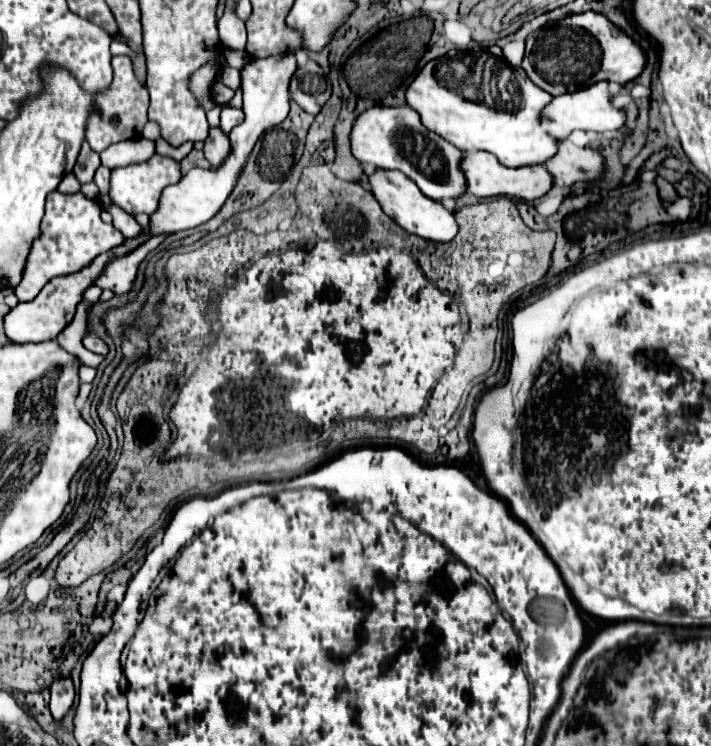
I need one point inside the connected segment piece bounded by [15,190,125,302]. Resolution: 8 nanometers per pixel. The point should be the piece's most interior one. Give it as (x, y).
(72, 234)

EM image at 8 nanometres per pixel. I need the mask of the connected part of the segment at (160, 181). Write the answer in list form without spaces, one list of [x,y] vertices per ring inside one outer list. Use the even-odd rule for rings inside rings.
[[[153,154],[149,158],[149,162],[115,168],[111,172],[111,192],[109,192],[109,196],[117,206],[127,210],[129,214],[139,214],[139,212],[153,214],[157,210],[157,206],[159,206],[159,198],[161,198],[163,188],[167,184],[179,182],[179,178],[181,178],[179,162],[175,162],[173,158],[165,158],[165,156]]]

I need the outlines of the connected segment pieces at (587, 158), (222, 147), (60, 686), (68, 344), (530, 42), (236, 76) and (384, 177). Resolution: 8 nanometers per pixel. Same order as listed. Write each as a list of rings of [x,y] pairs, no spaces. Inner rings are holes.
[[[559,140],[559,152],[551,156],[543,166],[551,170],[551,176],[561,186],[573,186],[575,182],[595,182],[603,174],[603,158],[593,148],[577,148],[569,140]]]
[[[211,128],[207,140],[205,140],[205,158],[211,162],[213,168],[217,168],[225,156],[229,154],[229,138],[221,128]]]
[[[63,676],[63,678],[53,680],[49,690],[51,690],[51,714],[55,720],[61,720],[69,712],[73,698],[75,698],[71,676]]]
[[[83,300],[83,302],[77,306],[77,314],[75,314],[73,322],[57,336],[57,344],[59,344],[63,350],[67,350],[69,354],[73,354],[75,358],[79,358],[83,364],[87,364],[87,366],[91,366],[91,368],[97,368],[99,362],[103,360],[103,356],[93,354],[93,352],[89,352],[89,350],[83,346],[87,306],[89,306],[87,300]]]
[[[583,12],[567,16],[555,26],[535,30],[527,38],[527,52],[521,68],[539,88],[551,96],[559,96],[587,88],[599,80],[625,84],[643,72],[645,62],[643,50],[603,14]]]
[[[223,66],[221,74],[219,74],[219,82],[223,82],[225,86],[237,90],[241,86],[241,72],[231,68],[231,66]]]
[[[377,168],[373,174],[367,174],[367,180],[369,180],[371,194],[375,194],[375,200],[379,202],[379,206],[383,208],[383,212],[387,216],[391,216],[409,234],[421,236],[425,240],[435,240],[435,242],[449,242],[449,240],[455,238],[455,234],[457,234],[457,222],[453,218],[453,212],[445,210],[441,206],[441,202],[435,202],[435,200],[427,198],[417,188],[417,184],[413,180],[409,180],[407,176],[403,176],[403,172]]]

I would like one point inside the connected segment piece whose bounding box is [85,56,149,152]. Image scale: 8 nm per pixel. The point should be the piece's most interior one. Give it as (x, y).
(122, 114)

